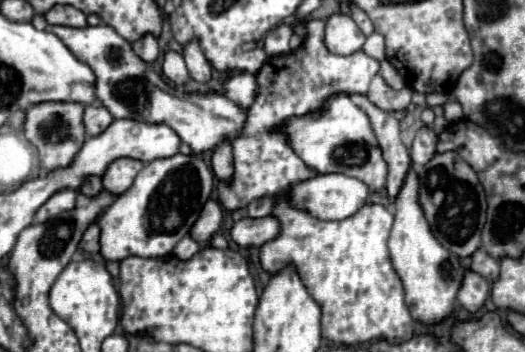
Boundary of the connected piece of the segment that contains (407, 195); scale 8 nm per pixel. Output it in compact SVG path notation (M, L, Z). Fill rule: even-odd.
M414 169L408 171L394 205L396 213L392 233L388 239L388 249L392 265L404 283L406 305L410 307L414 319L422 323L438 323L446 319L454 309L456 293L462 285L464 267L460 265L460 259L452 251L442 247L436 235L432 233L428 219L418 203L418 175Z

